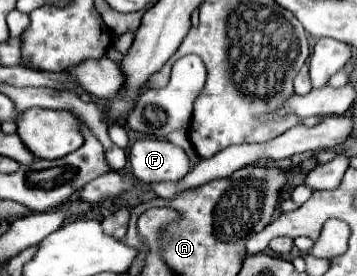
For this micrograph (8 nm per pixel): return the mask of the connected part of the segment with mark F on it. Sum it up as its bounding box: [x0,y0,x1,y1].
[129,139,191,181]

